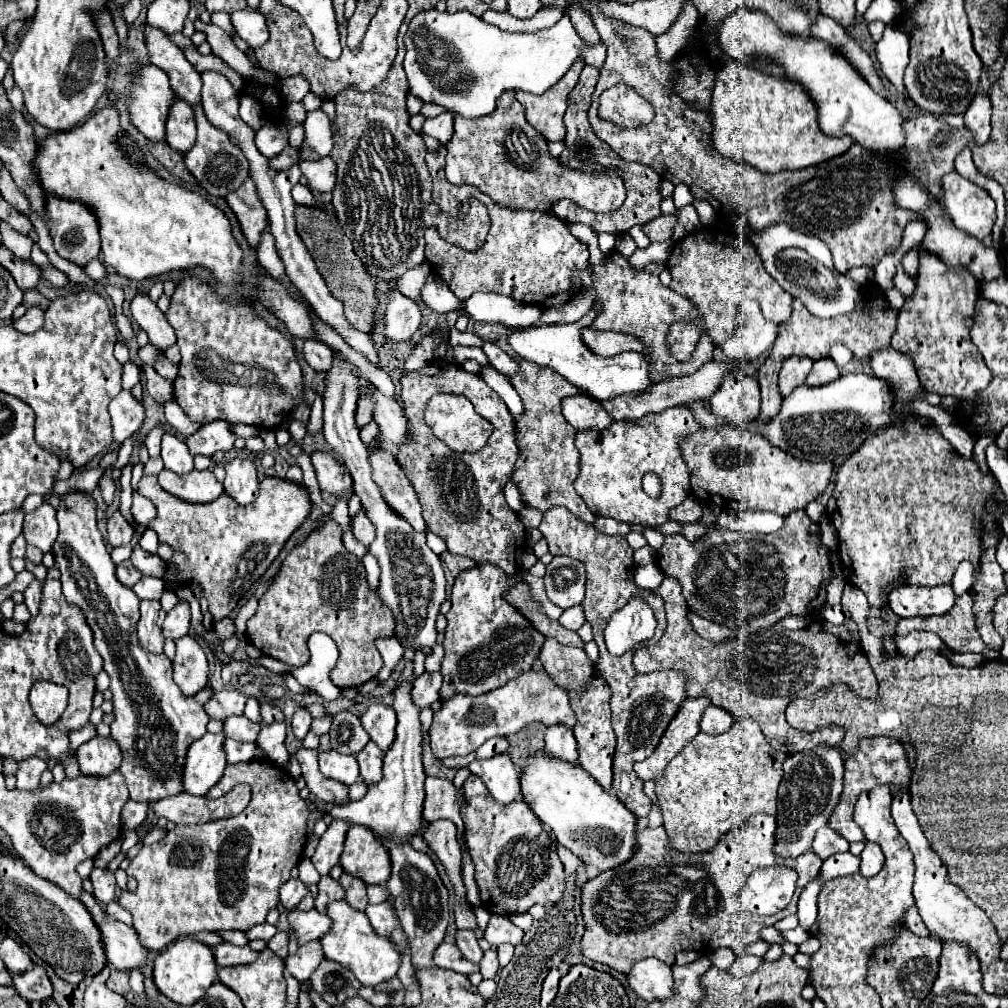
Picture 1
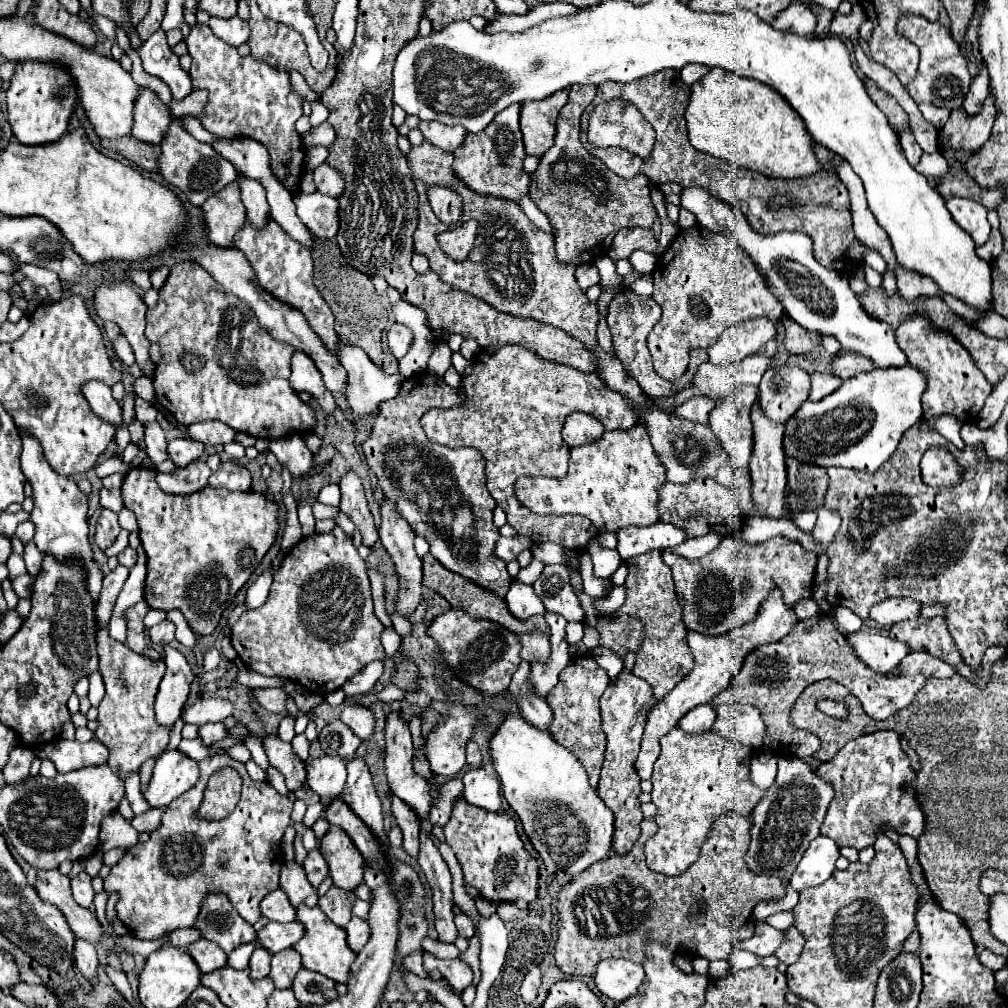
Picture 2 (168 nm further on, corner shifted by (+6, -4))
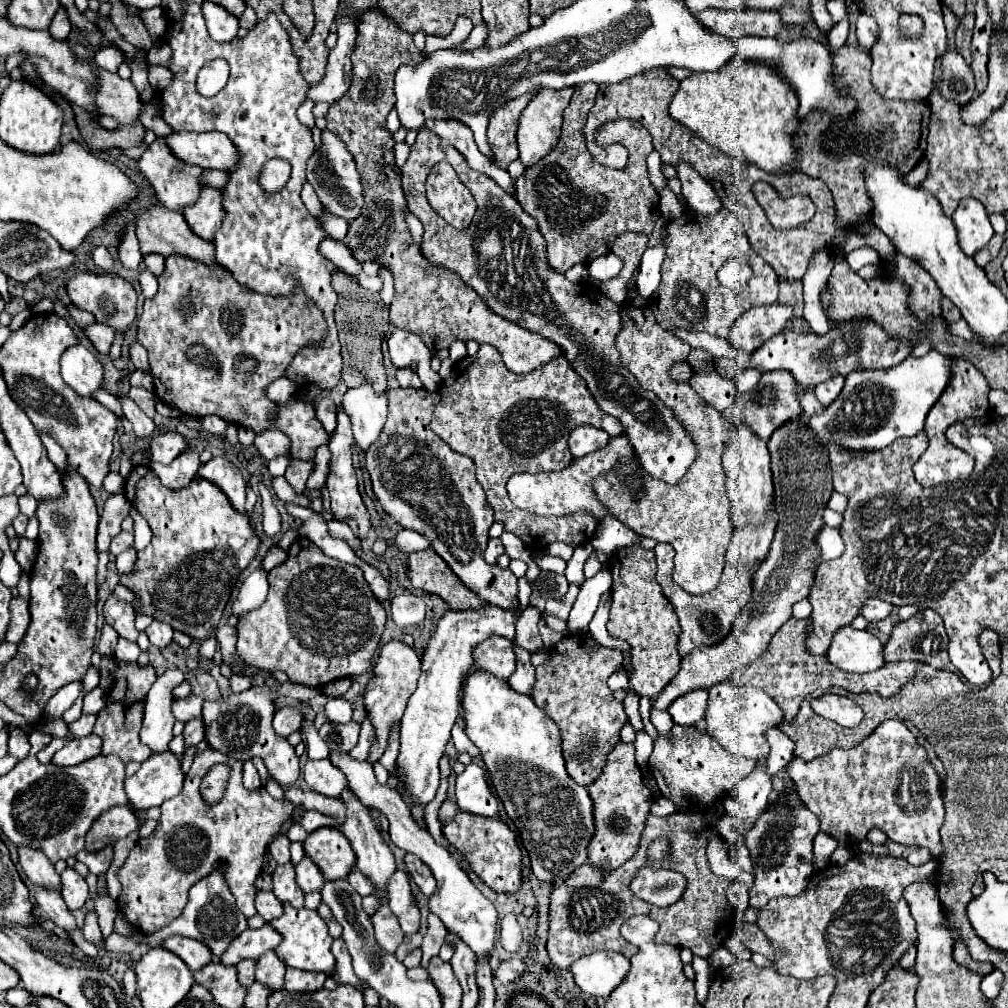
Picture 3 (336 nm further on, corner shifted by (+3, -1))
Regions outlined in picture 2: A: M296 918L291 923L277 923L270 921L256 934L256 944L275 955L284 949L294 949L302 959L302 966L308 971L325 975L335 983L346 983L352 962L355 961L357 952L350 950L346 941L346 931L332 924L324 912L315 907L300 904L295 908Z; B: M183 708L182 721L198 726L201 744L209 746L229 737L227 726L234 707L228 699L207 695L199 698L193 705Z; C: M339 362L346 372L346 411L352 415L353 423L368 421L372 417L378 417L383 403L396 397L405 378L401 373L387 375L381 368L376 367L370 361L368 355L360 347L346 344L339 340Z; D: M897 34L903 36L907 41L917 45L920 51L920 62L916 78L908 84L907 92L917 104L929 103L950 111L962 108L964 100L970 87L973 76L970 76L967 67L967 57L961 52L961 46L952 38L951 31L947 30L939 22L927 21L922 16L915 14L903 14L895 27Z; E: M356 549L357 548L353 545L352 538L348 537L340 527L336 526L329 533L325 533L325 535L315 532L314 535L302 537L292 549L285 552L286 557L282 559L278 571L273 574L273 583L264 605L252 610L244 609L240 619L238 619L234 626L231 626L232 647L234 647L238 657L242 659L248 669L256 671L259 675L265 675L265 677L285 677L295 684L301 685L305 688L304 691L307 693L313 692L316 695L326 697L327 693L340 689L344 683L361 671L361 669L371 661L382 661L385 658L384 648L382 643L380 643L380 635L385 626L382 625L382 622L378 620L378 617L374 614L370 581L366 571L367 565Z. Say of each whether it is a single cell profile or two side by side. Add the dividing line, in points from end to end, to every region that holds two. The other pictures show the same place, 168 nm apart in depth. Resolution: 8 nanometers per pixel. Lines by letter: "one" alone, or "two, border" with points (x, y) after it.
A: two, border (295, 920), (303, 927), (303, 935), (290, 947)
B: two, border (227, 723), (224, 721), (210, 721), (198, 726)
C: one
D: one
E: one

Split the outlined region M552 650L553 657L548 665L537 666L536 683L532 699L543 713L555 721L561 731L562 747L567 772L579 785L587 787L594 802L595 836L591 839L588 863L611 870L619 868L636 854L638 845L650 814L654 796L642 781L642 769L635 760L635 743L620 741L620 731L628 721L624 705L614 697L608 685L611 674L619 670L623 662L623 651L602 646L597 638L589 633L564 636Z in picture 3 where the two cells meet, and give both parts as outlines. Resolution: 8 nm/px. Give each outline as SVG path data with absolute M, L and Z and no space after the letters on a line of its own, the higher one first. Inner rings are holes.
M589 633L564 636L552 650L553 657L548 665L537 666L536 683L532 699L543 713L555 721L561 731L562 747L567 772L579 785L588 787L599 779L607 762L609 752L620 741L620 731L628 721L624 705L614 697L614 691L608 685L611 674L619 670L623 662L623 651L602 646L597 638Z
M619 741L609 752L605 767L599 776L587 787L594 802L595 836L591 839L588 863L611 870L619 868L636 854L638 845L650 814L654 796L642 781L642 769L635 760L635 743Z

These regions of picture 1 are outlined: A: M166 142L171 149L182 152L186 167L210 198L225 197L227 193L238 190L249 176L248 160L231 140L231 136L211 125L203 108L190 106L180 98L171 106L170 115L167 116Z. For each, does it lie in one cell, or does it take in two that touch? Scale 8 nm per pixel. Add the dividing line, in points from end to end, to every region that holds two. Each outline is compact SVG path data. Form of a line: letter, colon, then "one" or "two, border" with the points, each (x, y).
A: two, border (193, 106), (196, 135), (191, 147), (183, 154)

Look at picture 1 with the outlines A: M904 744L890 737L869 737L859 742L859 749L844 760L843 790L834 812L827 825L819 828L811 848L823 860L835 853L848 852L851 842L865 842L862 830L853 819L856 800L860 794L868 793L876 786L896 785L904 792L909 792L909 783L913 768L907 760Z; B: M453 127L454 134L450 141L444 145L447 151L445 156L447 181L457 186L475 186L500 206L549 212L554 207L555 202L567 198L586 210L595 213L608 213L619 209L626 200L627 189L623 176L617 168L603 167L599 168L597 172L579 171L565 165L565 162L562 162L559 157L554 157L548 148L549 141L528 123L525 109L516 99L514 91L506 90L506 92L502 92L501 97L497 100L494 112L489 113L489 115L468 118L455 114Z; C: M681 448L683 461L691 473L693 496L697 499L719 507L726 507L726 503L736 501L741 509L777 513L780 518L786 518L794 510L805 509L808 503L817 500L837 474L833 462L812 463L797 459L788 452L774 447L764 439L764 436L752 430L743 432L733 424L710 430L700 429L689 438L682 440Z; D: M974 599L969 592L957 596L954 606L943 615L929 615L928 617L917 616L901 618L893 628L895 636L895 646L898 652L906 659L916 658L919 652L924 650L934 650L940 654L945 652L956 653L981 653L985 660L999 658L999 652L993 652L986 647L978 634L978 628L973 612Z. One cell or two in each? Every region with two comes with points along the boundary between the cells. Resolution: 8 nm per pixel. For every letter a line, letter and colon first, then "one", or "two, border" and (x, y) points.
A: two, border (827, 825), (839, 834), (850, 842)
B: one
C: one
D: two, border (894, 635), (904, 636), (914, 630), (928, 630), (933, 632), (951, 651)

